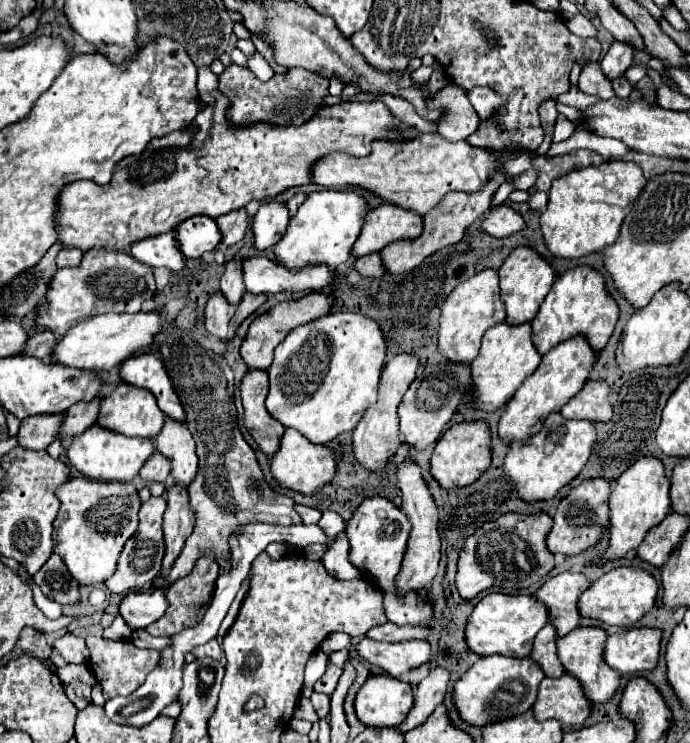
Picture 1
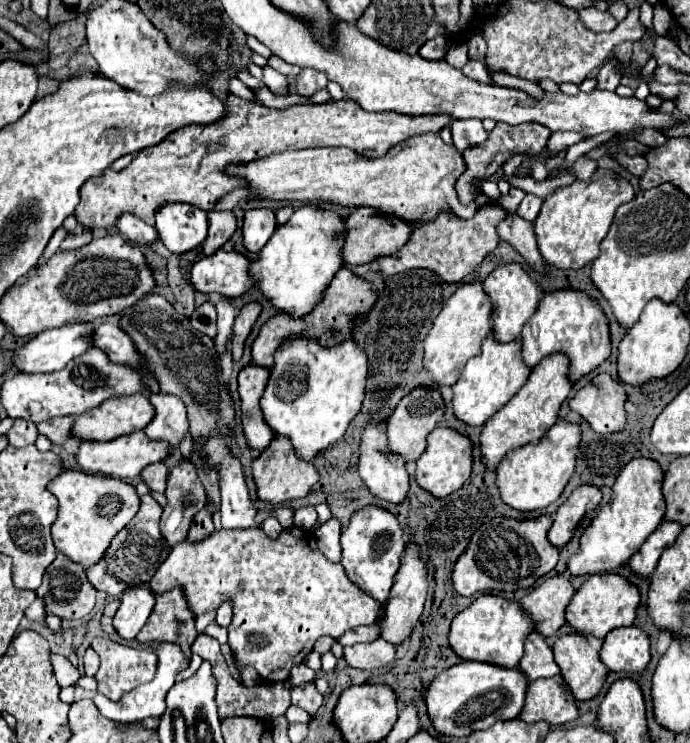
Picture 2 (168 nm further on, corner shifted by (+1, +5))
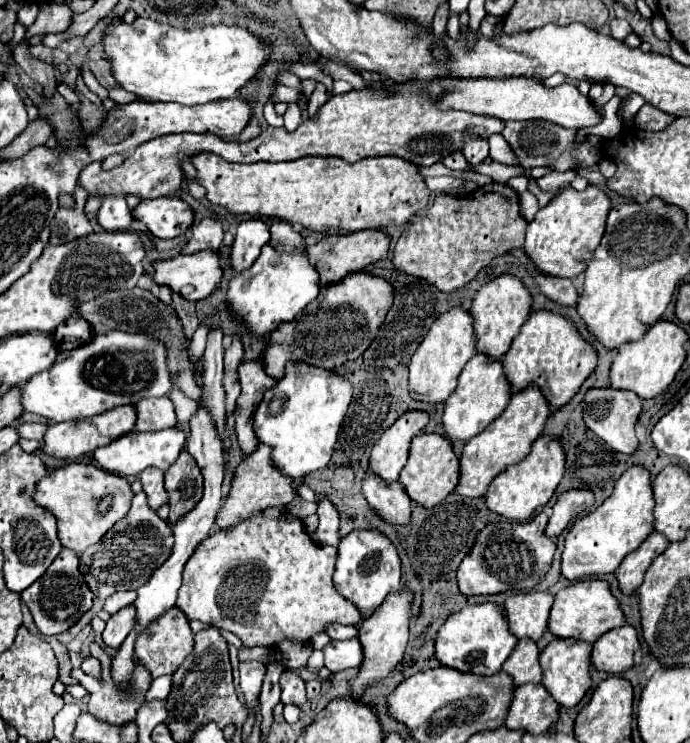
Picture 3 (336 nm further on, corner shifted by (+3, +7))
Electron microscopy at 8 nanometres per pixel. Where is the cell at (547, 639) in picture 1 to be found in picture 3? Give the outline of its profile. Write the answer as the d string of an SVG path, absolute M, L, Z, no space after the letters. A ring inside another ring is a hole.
M521 638L513 650L513 654L503 664L503 670L513 676L515 686L527 684L527 682L541 682L541 664L539 664L539 648L535 640Z

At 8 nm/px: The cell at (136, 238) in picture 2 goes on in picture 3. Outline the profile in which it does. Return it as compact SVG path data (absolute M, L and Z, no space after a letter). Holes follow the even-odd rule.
M105 198L99 212L97 212L97 220L105 230L129 230L133 224L133 216L131 216L131 208L127 206L125 198Z

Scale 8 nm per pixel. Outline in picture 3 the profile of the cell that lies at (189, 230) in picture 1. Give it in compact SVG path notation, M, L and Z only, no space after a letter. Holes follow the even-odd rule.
M153 198L141 202L133 216L141 220L157 238L171 240L187 234L193 228L193 210L181 198Z

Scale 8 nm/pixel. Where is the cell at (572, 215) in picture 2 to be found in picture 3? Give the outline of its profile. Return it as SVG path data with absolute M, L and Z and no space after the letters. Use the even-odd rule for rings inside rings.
M571 186L561 188L553 200L543 206L535 220L527 226L527 238L523 250L529 254L533 264L551 274L573 278L585 270L585 262L593 256L599 240L605 232L605 220L611 210L611 198L599 186L587 186L587 190L577 192Z

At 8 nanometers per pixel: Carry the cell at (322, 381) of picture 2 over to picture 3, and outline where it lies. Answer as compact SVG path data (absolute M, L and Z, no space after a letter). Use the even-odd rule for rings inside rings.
M297 362L291 370L287 368L283 378L277 380L277 384L263 396L253 418L253 430L259 442L273 446L275 464L283 468L287 476L301 478L325 468L331 460L331 452L351 400L353 386L343 376Z

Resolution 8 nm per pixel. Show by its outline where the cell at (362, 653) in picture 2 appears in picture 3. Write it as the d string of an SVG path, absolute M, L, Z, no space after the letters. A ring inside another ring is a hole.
M351 638L347 642L331 640L323 648L323 654L325 654L325 668L329 668L331 672L361 666L363 662L363 646L359 644L357 638Z

